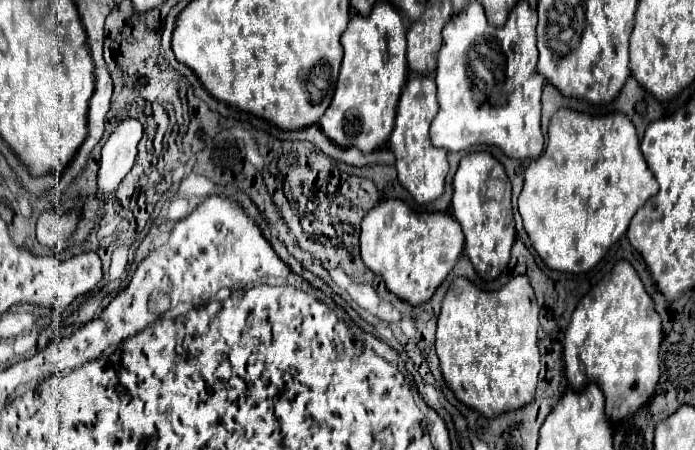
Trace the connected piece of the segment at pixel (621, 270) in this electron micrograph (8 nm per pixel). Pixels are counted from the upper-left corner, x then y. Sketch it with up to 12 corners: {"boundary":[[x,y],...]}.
{"boundary":[[620,260],[566,328],[572,388],[606,414],[642,408],[660,378],[660,316]]}

